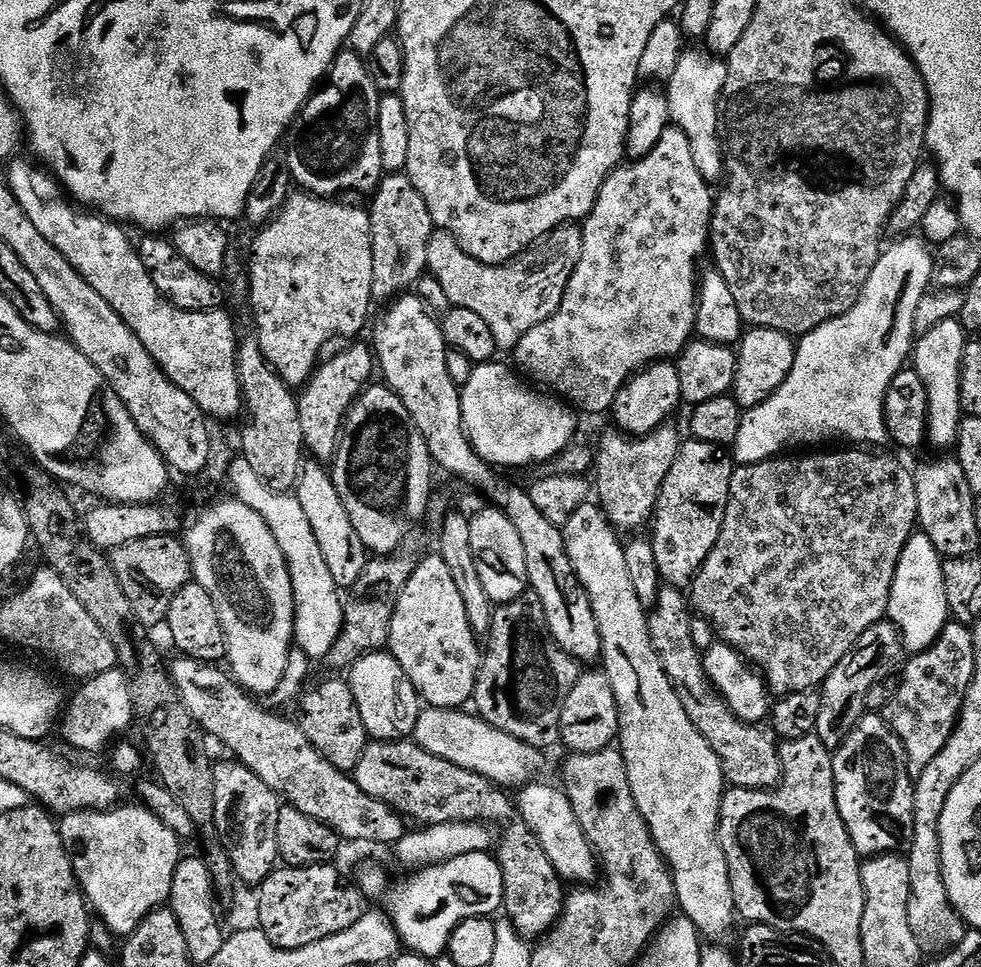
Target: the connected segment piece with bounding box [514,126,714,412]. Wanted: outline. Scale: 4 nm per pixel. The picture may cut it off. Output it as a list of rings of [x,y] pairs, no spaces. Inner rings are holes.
[[[669,126],[658,141],[657,146],[650,151],[647,157],[637,160],[631,166],[632,168],[624,168],[620,166],[609,176],[608,181],[602,186],[600,196],[596,200],[596,205],[592,208],[592,213],[586,217],[582,224],[582,250],[580,256],[576,260],[575,268],[571,269],[568,276],[568,289],[564,291],[564,297],[560,303],[560,309],[554,313],[549,320],[542,322],[538,326],[531,328],[528,333],[520,339],[520,345],[514,349],[516,360],[525,368],[525,373],[529,377],[538,372],[538,378],[546,378],[550,382],[554,382],[556,386],[560,386],[562,390],[566,390],[566,394],[572,394],[576,398],[580,398],[575,405],[581,411],[600,412],[604,409],[611,409],[612,403],[610,398],[616,398],[614,388],[616,385],[616,340],[600,340],[600,334],[612,338],[612,334],[618,330],[626,330],[628,324],[632,324],[634,320],[634,336],[660,336],[660,340],[650,340],[652,354],[654,354],[654,362],[668,362],[673,358],[679,357],[680,354],[688,347],[696,332],[696,314],[698,301],[698,273],[696,274],[696,263],[699,262],[710,248],[710,229],[712,226],[712,218],[714,215],[714,192],[709,183],[703,176],[699,174],[698,167],[694,166],[693,155],[690,150],[690,142],[687,141],[686,134],[682,130]]]

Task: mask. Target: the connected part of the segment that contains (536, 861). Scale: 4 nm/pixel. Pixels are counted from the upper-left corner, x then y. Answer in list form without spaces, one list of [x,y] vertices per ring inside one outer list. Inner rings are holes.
[[[527,823],[512,824],[504,841],[499,841],[498,859],[500,869],[504,875],[504,908],[506,916],[512,921],[520,936],[543,937],[552,931],[557,920],[564,914],[566,903],[565,885],[560,876],[555,872],[550,859],[542,850],[542,846],[533,836],[533,831]]]

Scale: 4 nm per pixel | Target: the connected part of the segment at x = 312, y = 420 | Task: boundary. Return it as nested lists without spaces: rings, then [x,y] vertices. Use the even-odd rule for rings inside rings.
[[[356,344],[353,348],[338,353],[328,365],[326,364],[308,381],[303,389],[304,394],[301,393],[298,398],[304,447],[320,462],[331,461],[336,455],[336,447],[340,444],[340,433],[344,430],[344,420],[348,416],[348,411],[351,410],[357,396],[373,379],[371,376],[372,368],[374,372],[374,352],[369,345],[367,348],[364,344]]]

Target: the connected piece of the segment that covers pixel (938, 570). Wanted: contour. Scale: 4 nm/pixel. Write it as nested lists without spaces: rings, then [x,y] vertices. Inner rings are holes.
[[[923,532],[913,533],[895,568],[886,610],[887,619],[901,635],[903,649],[912,656],[928,649],[944,632],[950,611],[942,557]]]

